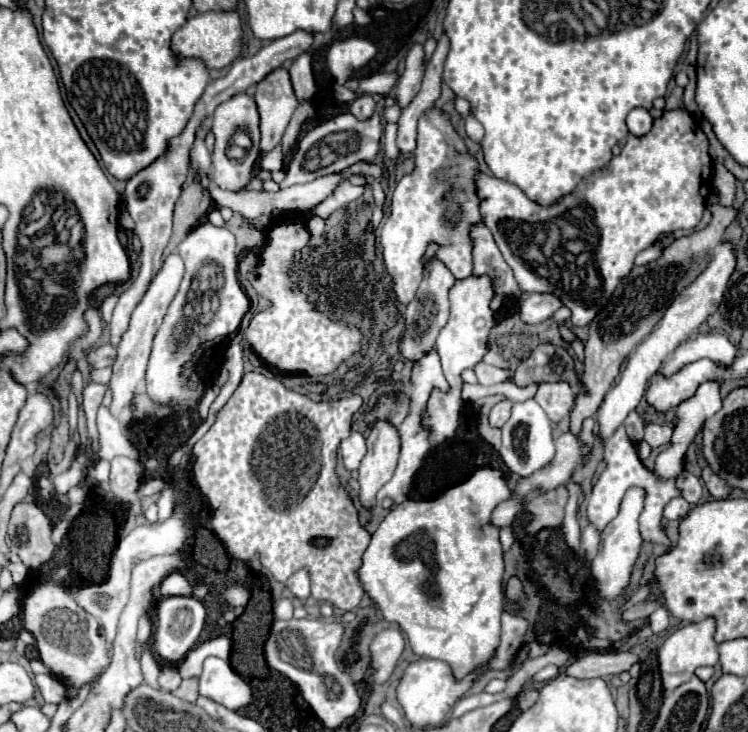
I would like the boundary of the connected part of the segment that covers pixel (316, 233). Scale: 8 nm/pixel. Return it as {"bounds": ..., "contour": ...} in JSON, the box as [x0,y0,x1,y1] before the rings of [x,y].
{"bounds":[306,216,324,238],"contour":[[[312,216],[306,220],[306,230],[310,232],[312,238],[320,238],[324,234],[324,220],[318,216]]]}

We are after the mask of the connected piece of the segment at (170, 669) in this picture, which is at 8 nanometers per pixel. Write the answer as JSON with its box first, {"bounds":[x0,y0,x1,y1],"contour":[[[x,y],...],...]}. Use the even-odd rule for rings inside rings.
{"bounds":[158,666,180,692],"contour":[[[162,666],[160,668],[160,676],[158,676],[158,684],[160,688],[168,690],[168,692],[174,692],[178,686],[180,686],[180,674],[176,670],[176,666]]]}

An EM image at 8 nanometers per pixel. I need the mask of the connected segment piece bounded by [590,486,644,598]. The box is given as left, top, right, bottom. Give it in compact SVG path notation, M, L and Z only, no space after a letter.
M636 486L628 488L628 492L624 494L618 516L602 532L600 550L598 550L598 556L590 564L590 570L596 580L598 590L606 598L618 598L630 582L630 572L632 572L632 566L634 566L640 546L642 546L642 538L640 538L640 530L638 530L640 510L644 510L644 490L640 490Z

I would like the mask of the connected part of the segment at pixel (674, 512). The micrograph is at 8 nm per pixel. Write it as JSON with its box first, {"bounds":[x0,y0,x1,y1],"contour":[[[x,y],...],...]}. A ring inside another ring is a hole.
{"bounds":[663,498,690,520],"contour":[[[672,498],[663,511],[663,517],[668,520],[680,520],[690,510],[690,504],[684,498]]]}

